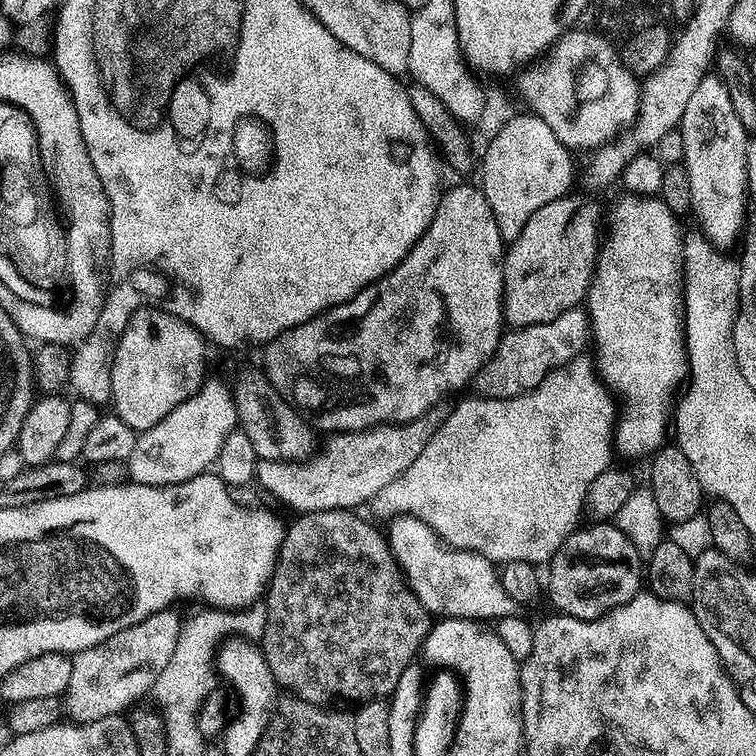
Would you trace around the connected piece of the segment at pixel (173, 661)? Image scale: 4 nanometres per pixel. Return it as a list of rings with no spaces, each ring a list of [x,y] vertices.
[[[258,600],[247,609],[236,610],[200,610],[197,616],[183,621],[180,637],[174,646],[174,654],[170,654],[170,662],[166,662],[166,670],[157,678],[154,685],[154,697],[160,703],[158,712],[164,719],[167,729],[167,740],[186,742],[188,748],[202,748],[202,737],[199,730],[199,715],[203,700],[207,698],[212,688],[214,677],[214,657],[218,645],[223,638],[233,635],[232,630],[241,628],[243,635],[252,638],[252,635],[261,631],[266,622],[268,613],[267,603]]]

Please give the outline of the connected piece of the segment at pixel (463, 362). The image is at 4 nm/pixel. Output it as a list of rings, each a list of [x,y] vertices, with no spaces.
[[[456,184],[452,189],[445,191],[440,197],[440,205],[432,219],[432,225],[425,230],[422,238],[402,258],[397,268],[391,268],[380,280],[366,286],[354,298],[344,304],[334,304],[320,312],[314,318],[278,334],[274,339],[263,345],[264,365],[262,371],[275,388],[283,394],[285,400],[296,405],[297,409],[308,412],[320,412],[323,408],[336,408],[339,404],[348,404],[352,396],[364,396],[360,400],[360,420],[364,428],[375,428],[377,424],[405,424],[411,420],[425,416],[433,408],[443,405],[447,396],[460,392],[468,383],[475,381],[484,371],[484,365],[491,360],[500,337],[506,331],[504,318],[504,257],[506,255],[506,242],[500,233],[500,227],[494,216],[490,202],[486,202],[483,187],[472,184]]]

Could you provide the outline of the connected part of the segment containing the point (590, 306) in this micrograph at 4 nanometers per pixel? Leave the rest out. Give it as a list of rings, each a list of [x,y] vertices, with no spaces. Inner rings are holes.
[[[624,194],[624,197],[612,208],[612,217],[606,220],[606,235],[603,237],[600,245],[600,256],[596,259],[596,272],[592,275],[592,284],[588,288],[586,297],[586,311],[588,313],[588,322],[590,325],[590,340],[596,344],[594,351],[594,363],[600,373],[600,379],[608,385],[609,389],[622,401],[622,411],[619,413],[616,421],[616,431],[614,433],[614,448],[617,453],[620,452],[630,459],[636,460],[639,456],[645,458],[665,447],[667,438],[670,436],[670,425],[674,420],[674,401],[681,391],[682,385],[687,381],[690,373],[688,370],[688,345],[684,337],[684,241],[685,233],[680,233],[680,224],[677,213],[666,206],[666,202],[661,200],[659,195],[633,195]]]

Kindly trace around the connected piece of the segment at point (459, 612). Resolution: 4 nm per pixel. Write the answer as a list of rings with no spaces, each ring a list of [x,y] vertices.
[[[413,516],[393,517],[389,524],[386,535],[396,562],[408,587],[430,614],[488,622],[517,611],[517,601],[506,594],[493,561],[477,552],[450,547],[430,526]]]

